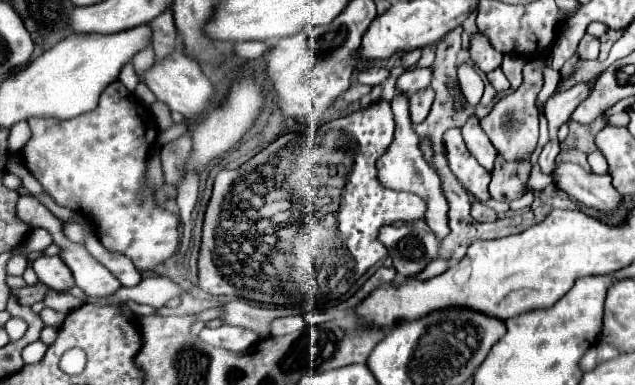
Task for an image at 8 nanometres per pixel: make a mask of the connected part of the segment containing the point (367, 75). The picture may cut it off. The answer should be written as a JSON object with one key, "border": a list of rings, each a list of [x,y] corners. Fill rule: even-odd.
{"border":[[[373,66],[373,68],[365,68],[359,72],[357,82],[361,84],[369,84],[369,86],[377,86],[381,82],[385,82],[389,78],[389,70],[381,68],[381,66]]]}

